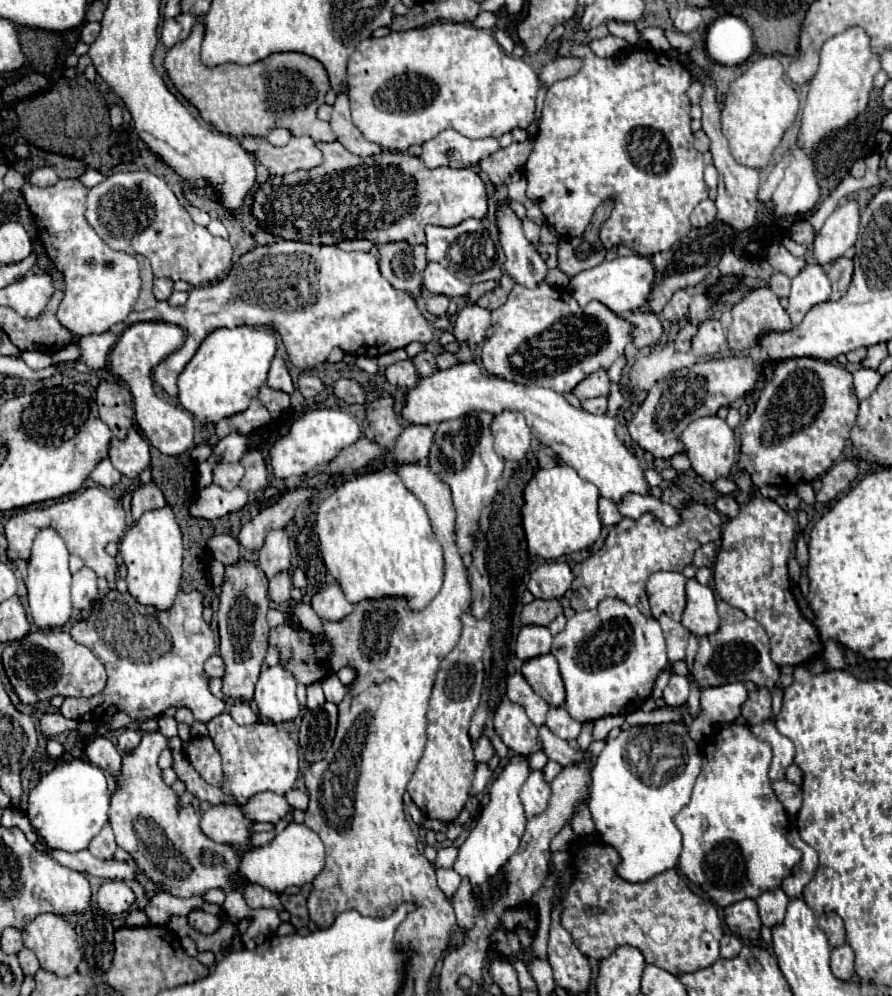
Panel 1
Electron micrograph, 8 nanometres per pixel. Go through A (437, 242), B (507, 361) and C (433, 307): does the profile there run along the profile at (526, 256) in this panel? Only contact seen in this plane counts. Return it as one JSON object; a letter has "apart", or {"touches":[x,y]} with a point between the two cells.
{"A":{"touches":[502,247]},"B":{"touches":[529,286]},"C":"apart"}

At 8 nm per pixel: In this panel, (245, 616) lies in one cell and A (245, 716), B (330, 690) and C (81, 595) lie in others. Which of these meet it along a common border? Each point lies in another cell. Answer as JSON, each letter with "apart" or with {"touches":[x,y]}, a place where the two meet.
{"A":{"touches":[242,700]},"B":"apart","C":"apart"}

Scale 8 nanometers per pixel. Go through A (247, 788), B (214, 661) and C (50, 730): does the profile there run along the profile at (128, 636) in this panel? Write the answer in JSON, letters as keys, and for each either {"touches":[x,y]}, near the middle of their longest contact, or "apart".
{"A":{"touches":[216,715]},"B":{"touches":[204,663]},"C":{"touches":[66,717]}}

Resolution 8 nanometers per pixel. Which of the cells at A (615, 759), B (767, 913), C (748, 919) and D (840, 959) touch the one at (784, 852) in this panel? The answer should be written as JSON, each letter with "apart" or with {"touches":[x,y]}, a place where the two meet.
{"A":{"touches":[686,805]},"B":{"touches":[766,890]},"C":{"touches":[739,900]},"D":"apart"}

